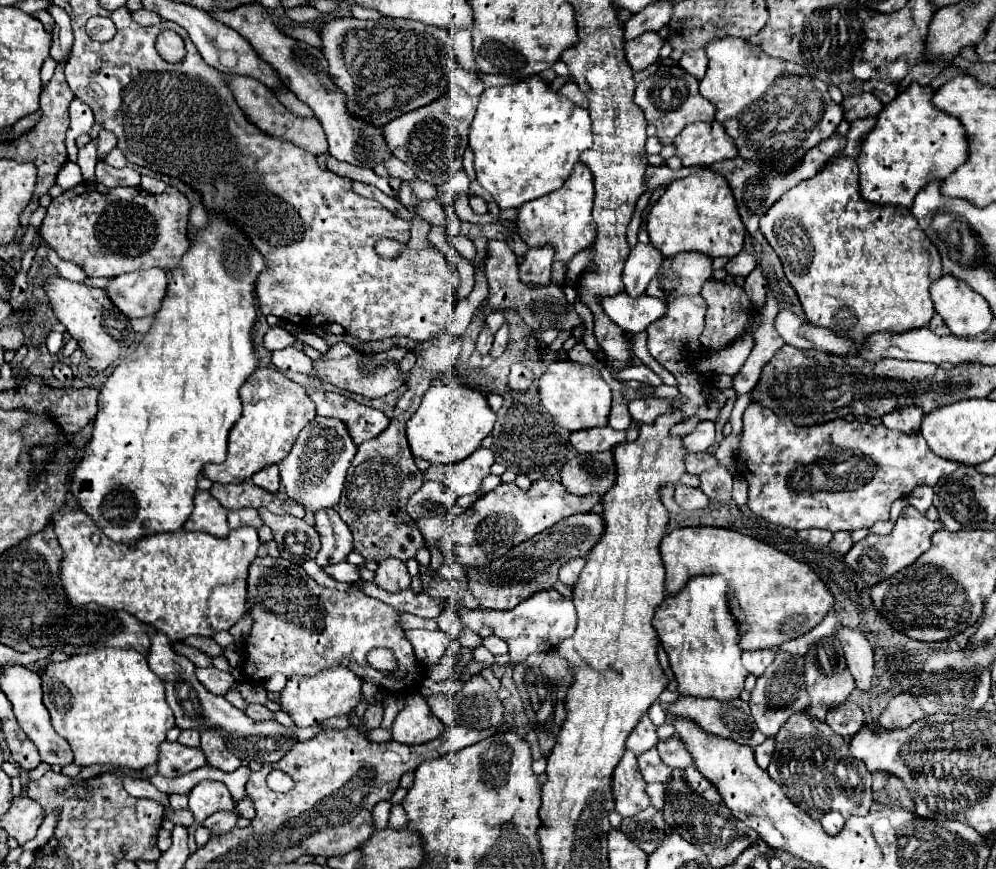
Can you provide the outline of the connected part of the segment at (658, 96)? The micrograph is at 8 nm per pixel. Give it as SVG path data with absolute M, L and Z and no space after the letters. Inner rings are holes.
M658 66L656 72L638 84L634 102L644 110L648 124L658 128L658 140L662 146L672 144L674 138L684 130L684 126L692 122L712 122L714 120L714 106L698 92L698 80L690 74L684 74L678 66Z

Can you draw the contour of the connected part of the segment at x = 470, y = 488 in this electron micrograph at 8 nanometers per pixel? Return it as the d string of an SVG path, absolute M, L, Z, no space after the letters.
M478 448L476 454L472 454L472 458L466 458L464 462L444 466L432 464L424 472L424 478L444 482L458 496L476 494L480 490L482 480L490 474L492 464L494 464L494 452L488 448Z

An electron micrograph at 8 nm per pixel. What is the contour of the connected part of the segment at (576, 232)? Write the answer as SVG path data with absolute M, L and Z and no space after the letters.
M578 162L560 190L556 190L554 194L546 194L544 198L536 198L536 202L526 202L524 206L520 206L516 214L518 234L530 248L544 244L552 246L556 252L554 260L566 264L576 252L592 246L596 238L596 224L590 216L592 202L594 202L594 186L590 170L582 162Z

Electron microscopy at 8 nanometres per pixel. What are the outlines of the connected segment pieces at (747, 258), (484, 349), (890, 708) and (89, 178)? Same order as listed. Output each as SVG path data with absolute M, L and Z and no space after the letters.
M742 250L736 258L730 258L728 264L724 266L724 270L730 274L730 276L748 276L752 270L756 268L756 260L752 254L748 254L746 250Z
M482 328L480 338L478 338L478 342L476 342L476 350L478 350L482 356L486 356L486 354L490 352L490 348L492 348L492 336L488 334L486 328Z
M902 692L898 696L894 696L888 706L884 708L884 712L880 714L880 718L876 720L876 726L884 728L884 730L896 730L896 728L906 728L910 726L914 720L922 718L924 712L918 708L914 698L906 698L908 694Z
M92 140L84 152L78 152L78 166L82 168L82 174L84 174L84 180L86 182L94 182L94 166L98 162L98 156L96 156L96 140Z

